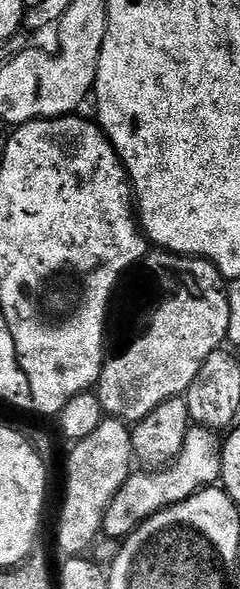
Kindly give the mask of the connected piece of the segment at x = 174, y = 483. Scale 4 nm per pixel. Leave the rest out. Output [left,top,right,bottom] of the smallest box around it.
[104,428,222,539]

